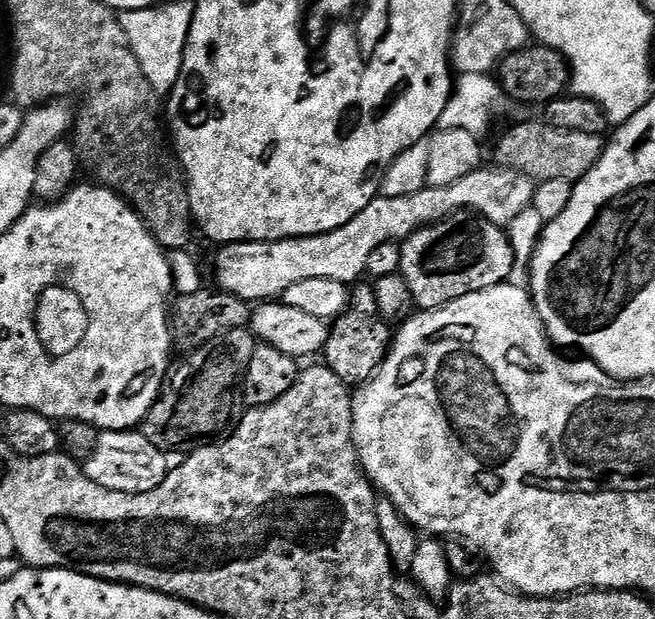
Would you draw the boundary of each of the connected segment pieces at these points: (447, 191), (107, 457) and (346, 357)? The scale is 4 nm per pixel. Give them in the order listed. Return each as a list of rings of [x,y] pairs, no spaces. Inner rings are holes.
[[[481,166],[474,169],[466,178],[454,182],[450,186],[425,186],[414,194],[380,194],[362,210],[362,214],[355,216],[346,226],[338,226],[338,230],[318,234],[317,236],[293,236],[290,240],[247,240],[244,244],[225,244],[216,256],[216,284],[222,292],[229,292],[238,298],[249,302],[272,302],[283,297],[294,282],[307,282],[310,278],[334,278],[334,282],[342,282],[349,286],[355,285],[366,273],[366,262],[373,250],[378,246],[393,242],[403,242],[414,235],[419,228],[428,224],[436,224],[455,212],[475,212],[477,216],[507,226],[512,224],[522,210],[532,207],[532,199],[536,193],[537,181],[532,177],[515,172],[513,168],[499,166]]]
[[[129,430],[127,432],[101,431],[98,446],[89,460],[83,461],[84,473],[103,488],[115,492],[149,492],[160,485],[170,471],[169,457],[155,448],[144,437],[143,431]]]
[[[357,283],[351,289],[347,310],[331,321],[328,341],[324,344],[322,353],[323,359],[328,359],[325,360],[327,367],[331,368],[334,374],[338,374],[342,383],[349,386],[363,386],[375,376],[384,365],[394,339],[393,329],[388,329],[391,327],[386,326],[385,321],[380,318],[372,284],[364,283]]]

